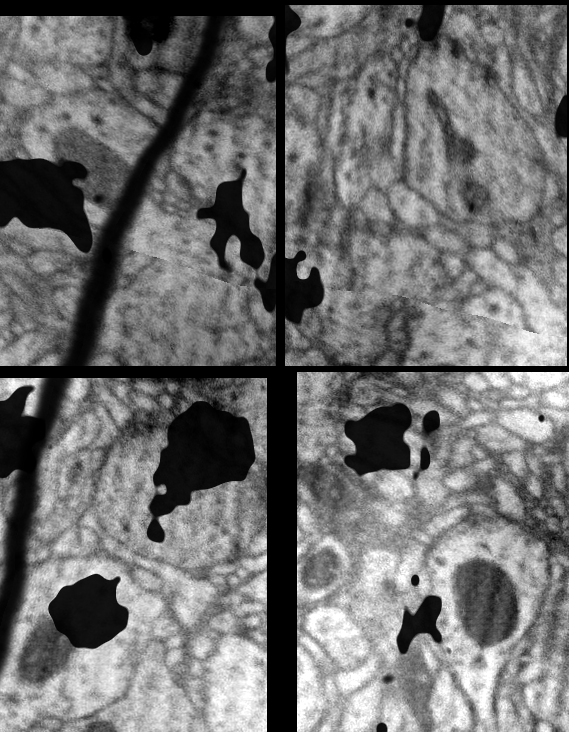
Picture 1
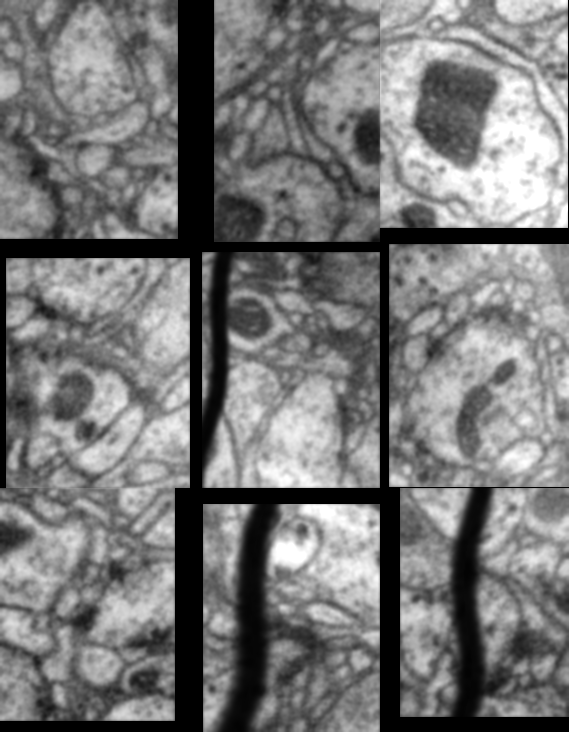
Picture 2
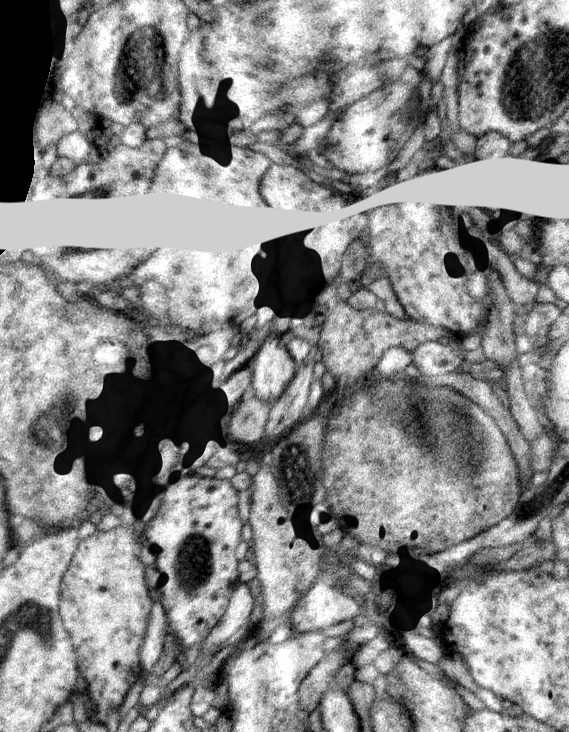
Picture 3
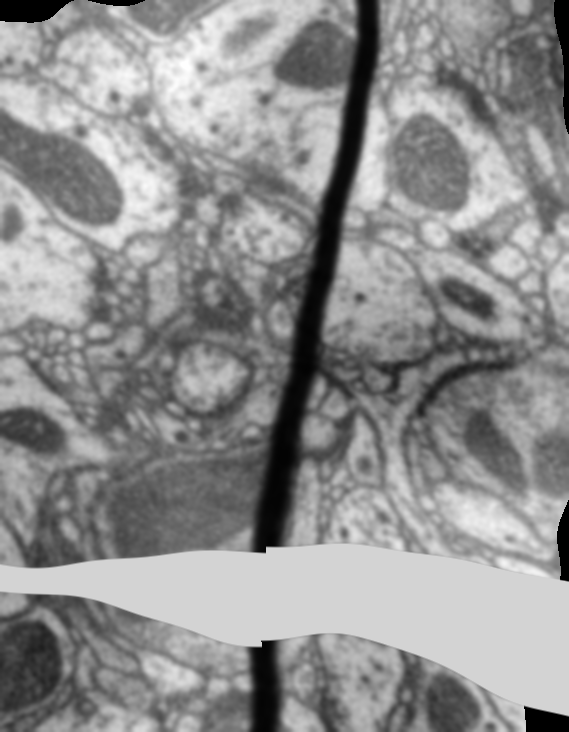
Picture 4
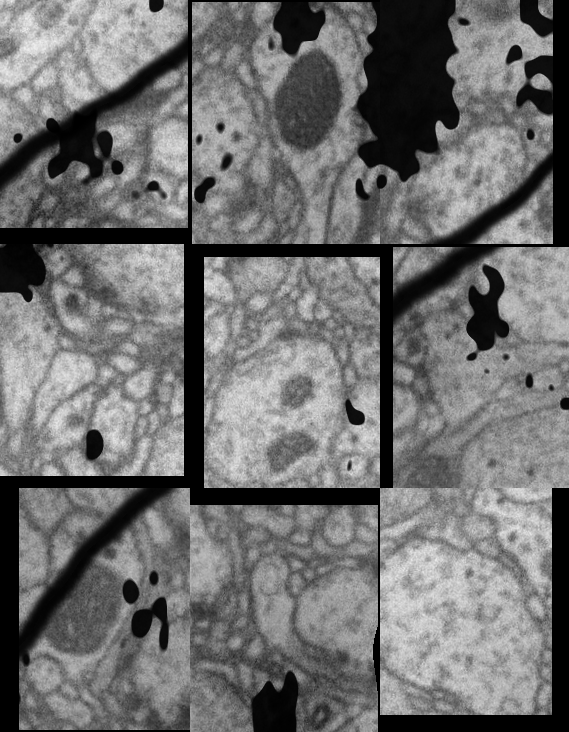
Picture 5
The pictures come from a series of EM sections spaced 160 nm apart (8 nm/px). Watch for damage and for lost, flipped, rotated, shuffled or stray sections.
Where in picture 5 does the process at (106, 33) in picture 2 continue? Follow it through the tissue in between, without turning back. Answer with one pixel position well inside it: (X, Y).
(80, 97)

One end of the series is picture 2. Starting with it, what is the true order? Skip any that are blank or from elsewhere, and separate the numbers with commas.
2, 1, 5, 3, 4

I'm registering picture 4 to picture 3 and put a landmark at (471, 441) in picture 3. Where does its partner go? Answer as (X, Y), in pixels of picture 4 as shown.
(158, 504)

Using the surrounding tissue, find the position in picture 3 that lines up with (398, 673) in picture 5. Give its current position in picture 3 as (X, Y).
(477, 682)

